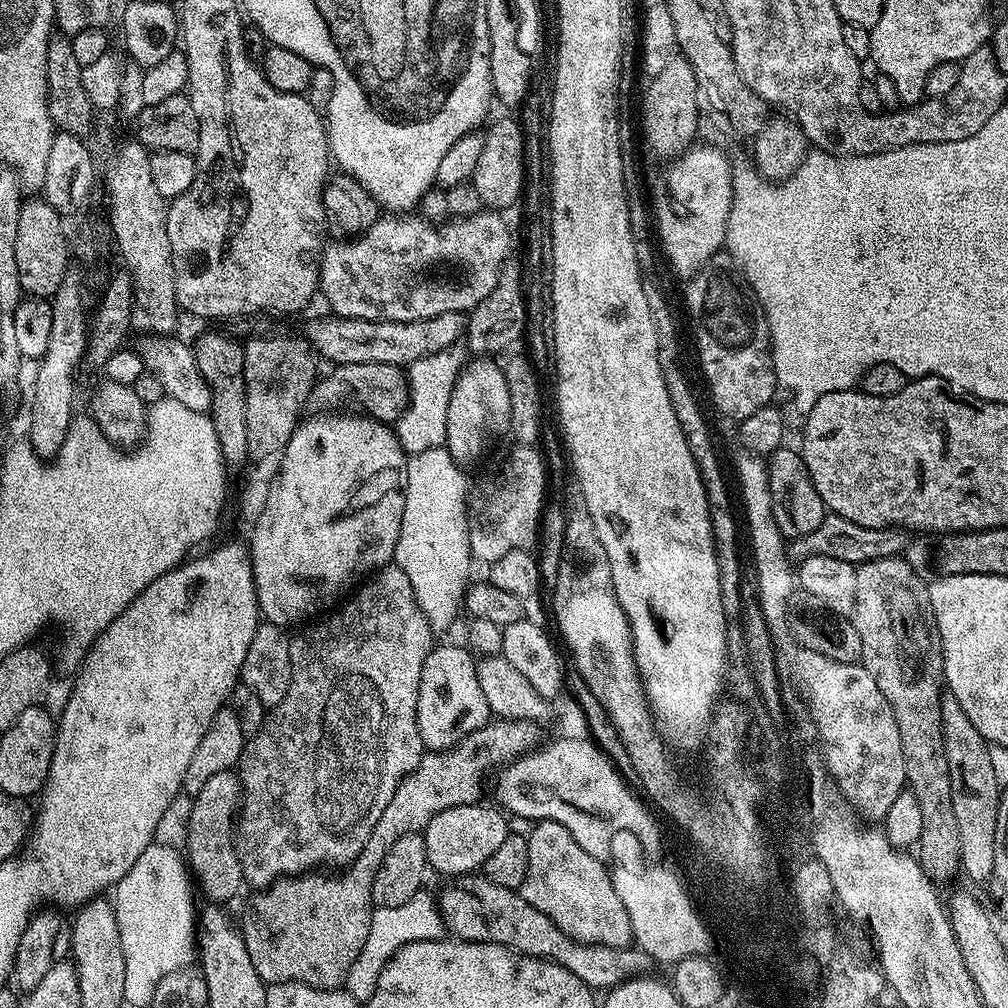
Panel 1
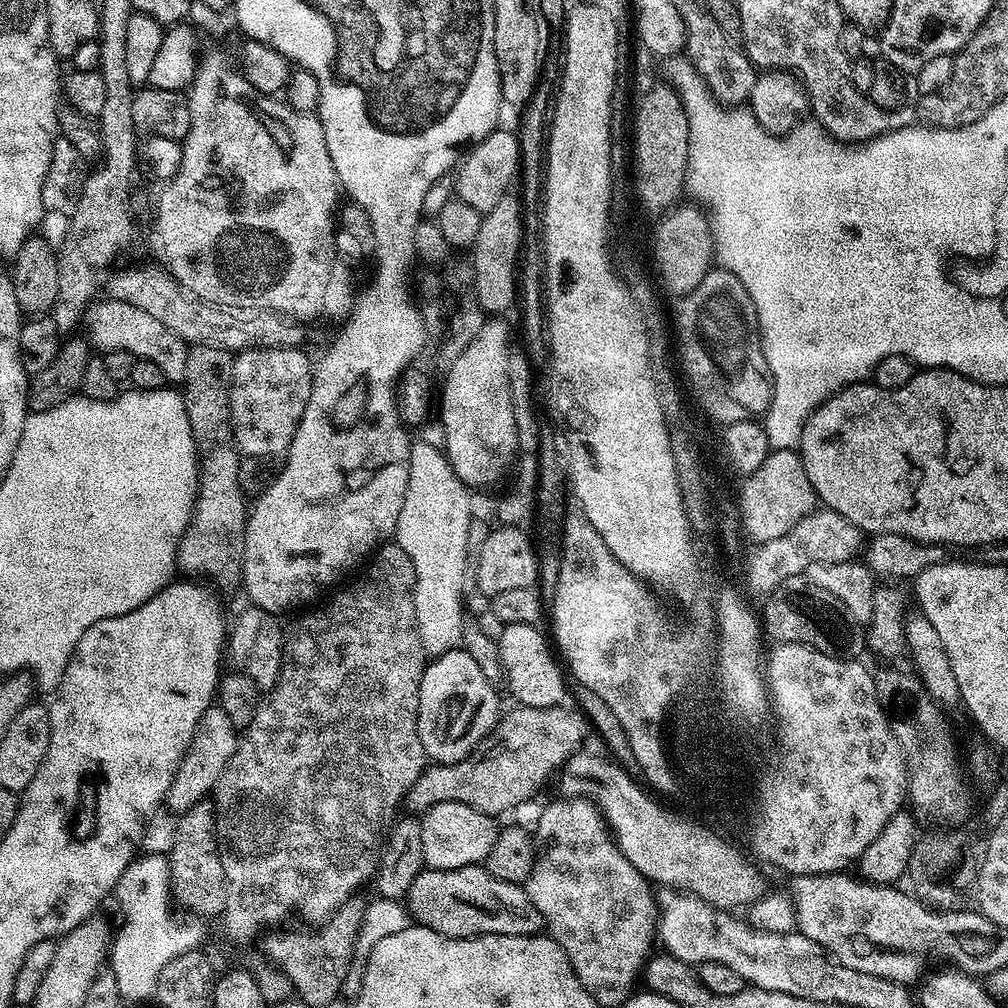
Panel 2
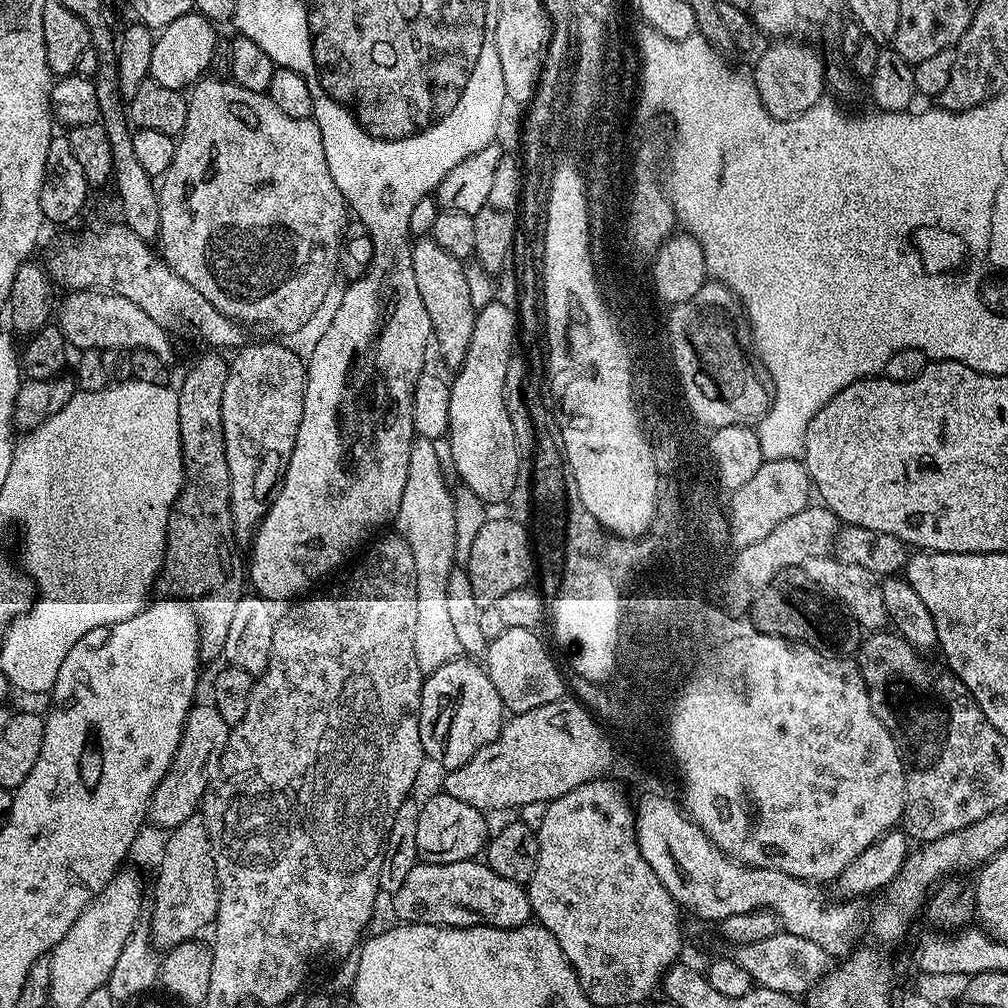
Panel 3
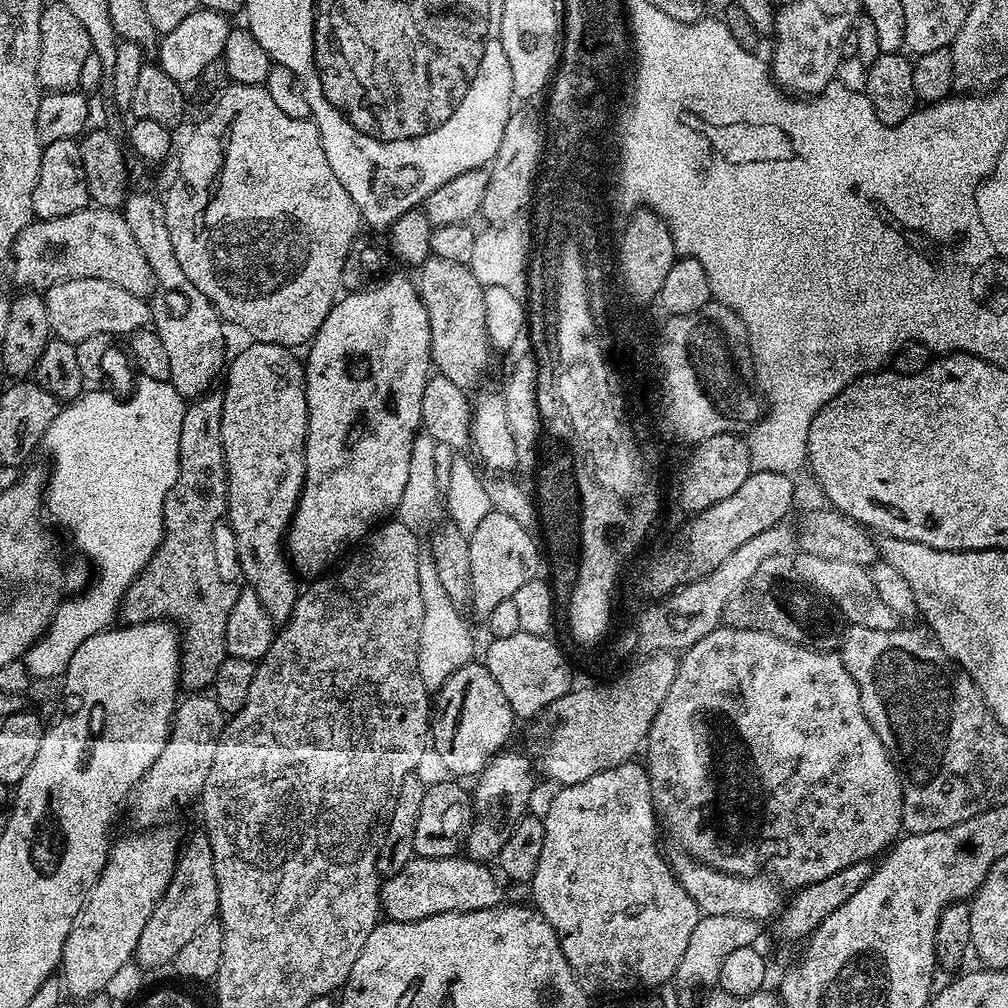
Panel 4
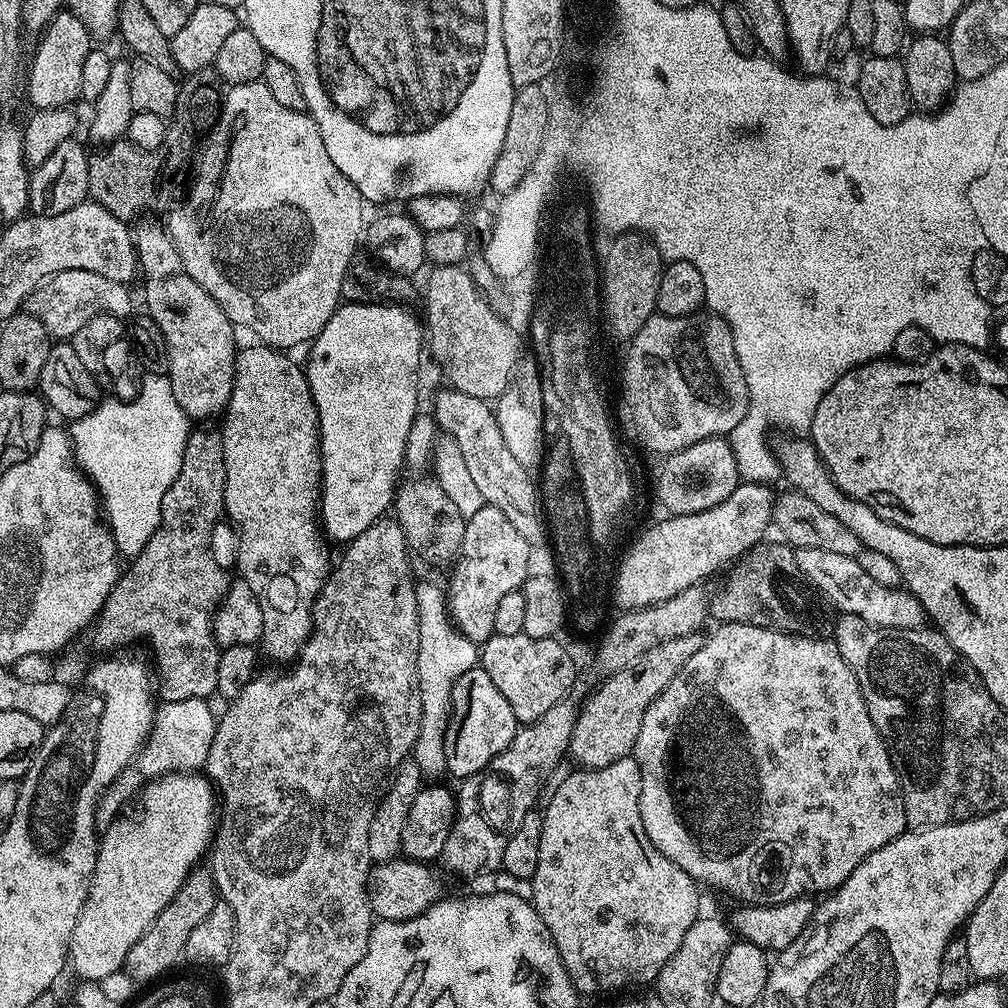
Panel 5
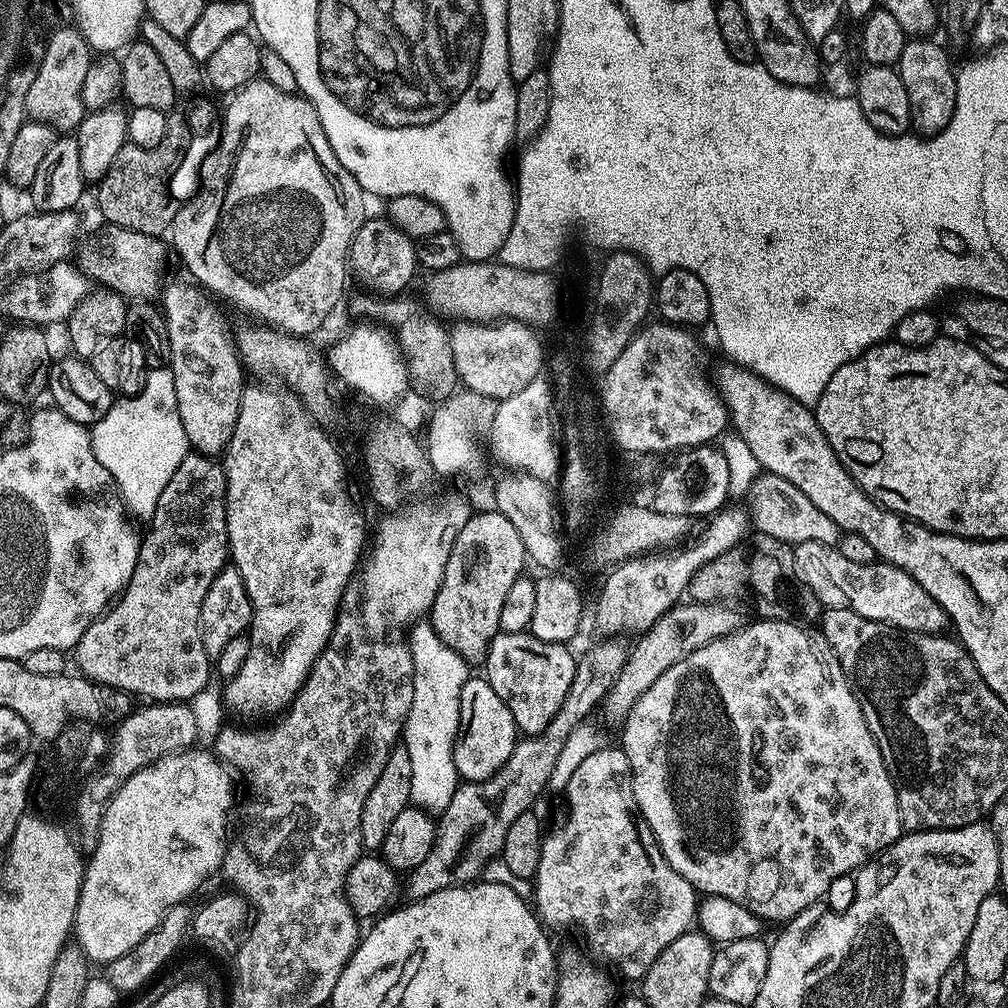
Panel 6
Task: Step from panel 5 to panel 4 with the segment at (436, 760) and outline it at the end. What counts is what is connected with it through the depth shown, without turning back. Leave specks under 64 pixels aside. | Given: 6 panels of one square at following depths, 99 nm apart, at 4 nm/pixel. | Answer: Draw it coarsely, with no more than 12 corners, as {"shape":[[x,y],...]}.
{"shape":[[431,558],[421,559],[418,674],[430,690],[473,659]]}

